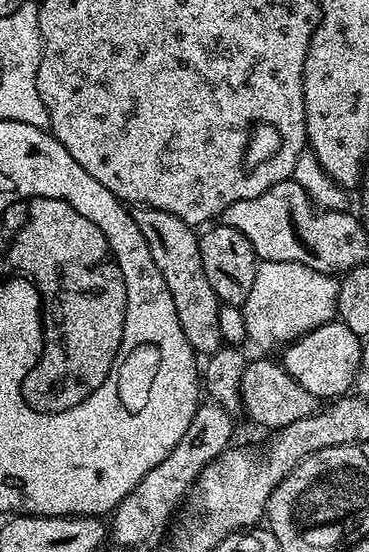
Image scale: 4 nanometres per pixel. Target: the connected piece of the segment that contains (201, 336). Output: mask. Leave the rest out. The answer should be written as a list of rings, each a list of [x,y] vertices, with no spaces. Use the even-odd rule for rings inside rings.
[[[138,205],[132,214],[139,231],[143,231],[143,239],[147,239],[151,247],[151,259],[155,259],[155,267],[159,267],[163,283],[167,283],[167,291],[171,291],[175,315],[179,315],[179,327],[183,327],[183,335],[187,335],[187,343],[191,343],[194,354],[208,355],[222,348],[219,331],[222,304],[217,300],[215,291],[211,291],[211,283],[207,283],[207,271],[203,271],[199,237],[194,226],[178,217],[171,220],[167,211],[159,211],[150,205]],[[167,223],[170,225],[161,229]]]

